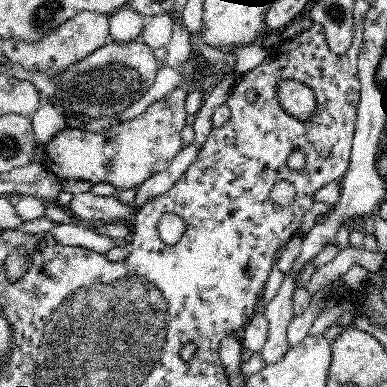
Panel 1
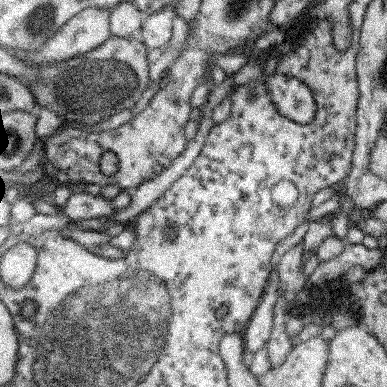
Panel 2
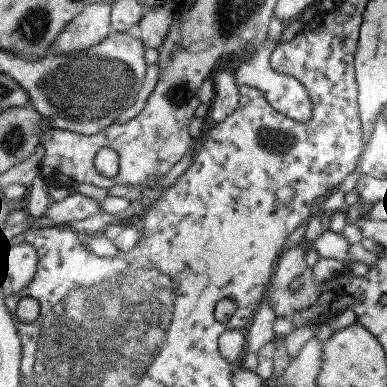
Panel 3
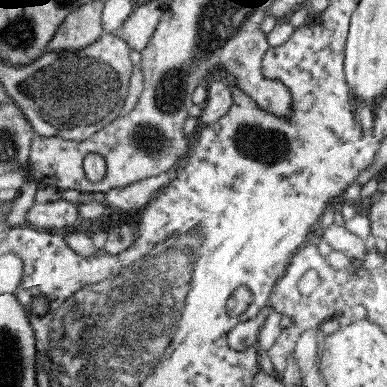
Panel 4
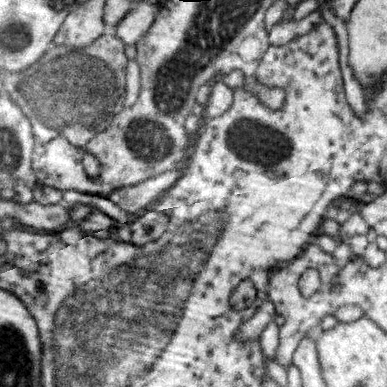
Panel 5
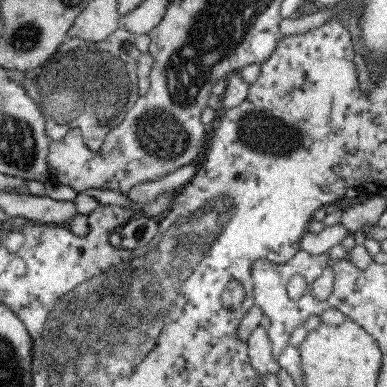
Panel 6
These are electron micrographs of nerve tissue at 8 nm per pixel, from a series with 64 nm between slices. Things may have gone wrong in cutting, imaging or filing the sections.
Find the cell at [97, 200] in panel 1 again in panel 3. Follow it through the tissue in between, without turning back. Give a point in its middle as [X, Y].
[75, 207]

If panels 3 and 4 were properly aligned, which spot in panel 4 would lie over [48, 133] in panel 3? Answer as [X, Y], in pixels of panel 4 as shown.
[37, 137]

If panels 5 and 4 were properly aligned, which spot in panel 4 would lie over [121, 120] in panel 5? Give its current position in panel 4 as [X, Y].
[123, 119]

